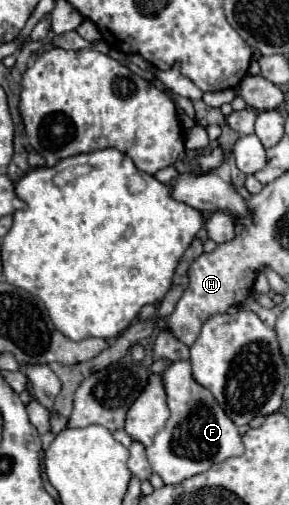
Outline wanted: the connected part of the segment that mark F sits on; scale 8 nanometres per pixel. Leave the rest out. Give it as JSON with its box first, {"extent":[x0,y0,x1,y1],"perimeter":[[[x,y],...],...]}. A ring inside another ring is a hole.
{"extent":[146,359,244,485],"perimeter":[[[188,359],[172,361],[162,379],[172,415],[166,427],[154,437],[154,443],[146,447],[146,455],[150,459],[152,471],[158,473],[166,485],[176,485],[184,479],[208,471],[218,461],[244,453],[244,443],[238,427],[218,405],[210,389],[202,387],[192,377],[192,363]]]}

